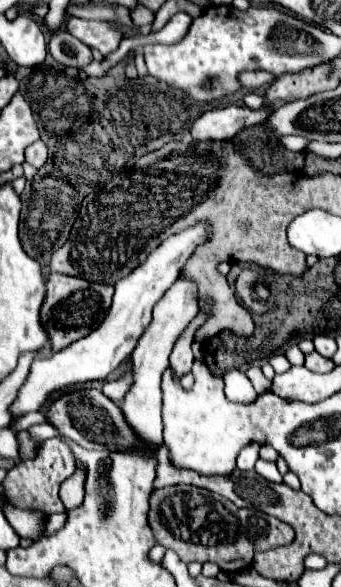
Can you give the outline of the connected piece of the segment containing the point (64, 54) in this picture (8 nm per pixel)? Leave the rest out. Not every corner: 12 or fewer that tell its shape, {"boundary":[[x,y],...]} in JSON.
{"boundary":[[65,28],[51,34],[49,52],[61,64],[85,68],[89,46]]}

